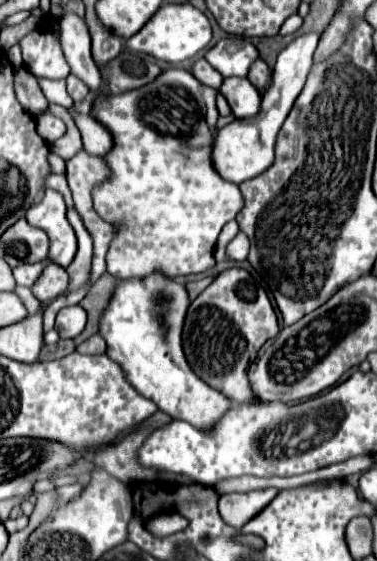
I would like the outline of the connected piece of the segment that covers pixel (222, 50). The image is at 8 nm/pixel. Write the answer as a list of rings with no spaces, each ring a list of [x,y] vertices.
[[[227,37],[209,49],[205,59],[223,77],[247,77],[249,67],[259,59],[259,53],[255,45],[243,37]]]

